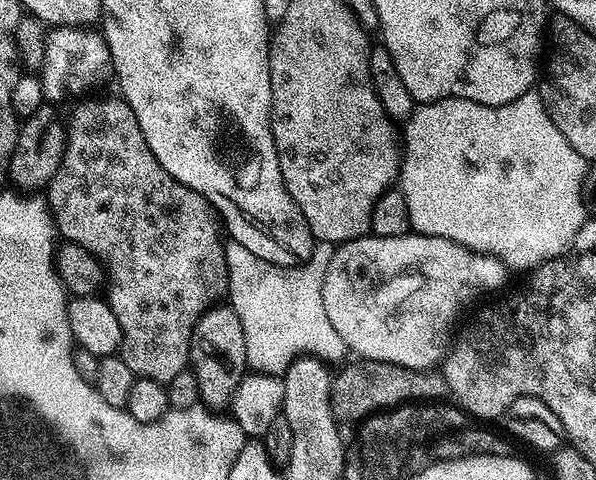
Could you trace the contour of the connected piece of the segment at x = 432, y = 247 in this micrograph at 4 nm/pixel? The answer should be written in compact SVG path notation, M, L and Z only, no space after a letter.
M416 232L400 234L399 236L352 238L349 242L340 243L328 262L325 276L322 280L323 307L326 308L327 317L331 320L332 327L339 332L339 335L346 342L348 349L352 351L353 354L354 352L357 353L354 355L360 356L361 358L379 360L380 362L399 364L403 368L411 368L412 370L432 371L434 368L442 365L443 359L451 345L451 335L458 325L457 313L459 313L464 306L471 305L476 298L481 298L484 294L495 293L496 290L504 284L505 273L507 273L505 263L499 261L494 254L481 254L477 250L469 250L465 246L455 244L446 238L436 238L435 236L427 236L426 234Z

